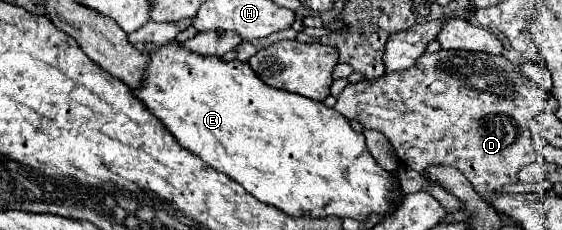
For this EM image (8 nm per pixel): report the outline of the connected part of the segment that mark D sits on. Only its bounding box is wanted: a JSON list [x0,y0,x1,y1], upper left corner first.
[335,49,545,199]

